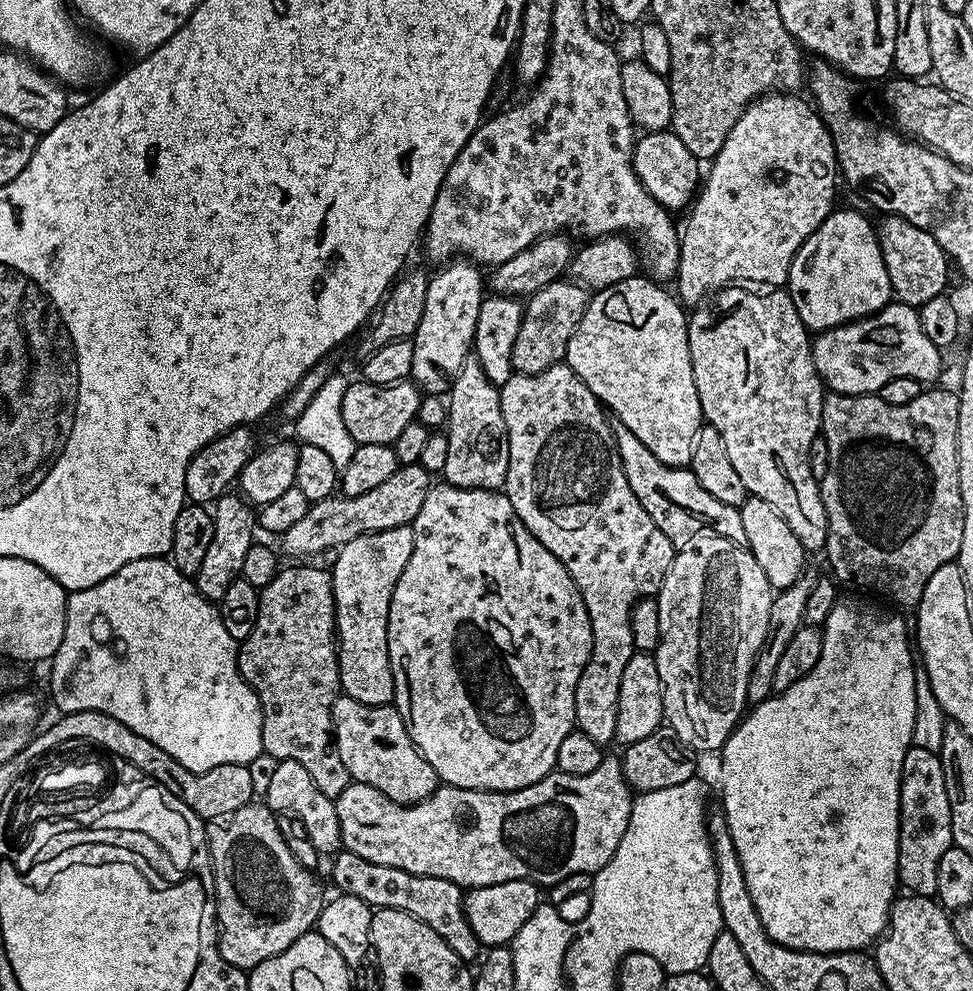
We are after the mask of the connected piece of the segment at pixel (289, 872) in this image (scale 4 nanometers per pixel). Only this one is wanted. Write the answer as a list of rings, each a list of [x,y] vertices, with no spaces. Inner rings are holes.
[[[253,802],[230,814],[218,814],[206,822],[208,846],[206,854],[212,860],[212,877],[214,878],[214,901],[216,904],[215,923],[220,923],[218,943],[222,958],[230,966],[254,970],[266,958],[282,954],[302,934],[313,931],[316,920],[326,903],[326,895],[320,889],[320,880],[313,869],[298,862],[293,845],[284,841],[280,833],[281,821],[276,813],[268,809],[263,802]]]

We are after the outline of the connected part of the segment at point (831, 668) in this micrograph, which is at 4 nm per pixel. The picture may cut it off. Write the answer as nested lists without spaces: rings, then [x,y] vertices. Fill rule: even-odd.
[[[841,595],[822,626],[822,658],[818,658],[814,670],[810,670],[806,678],[798,678],[798,682],[794,682],[794,686],[790,686],[785,692],[775,693],[755,705],[728,735],[722,749],[722,815],[728,823],[728,833],[734,842],[738,862],[742,862],[746,890],[750,890],[750,898],[758,910],[758,918],[762,918],[766,935],[774,942],[799,952],[855,952],[871,949],[874,942],[884,935],[884,929],[888,926],[888,916],[892,913],[892,902],[898,895],[900,775],[904,756],[909,748],[913,747],[917,665],[914,663],[914,648],[910,643],[909,621],[907,624],[899,616],[899,611],[888,608],[879,608],[878,605],[871,604],[868,600],[859,600],[856,596]]]

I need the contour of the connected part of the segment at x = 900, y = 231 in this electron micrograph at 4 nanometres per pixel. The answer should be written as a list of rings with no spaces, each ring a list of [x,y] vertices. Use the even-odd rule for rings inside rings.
[[[891,214],[885,215],[883,219],[878,224],[880,249],[882,260],[886,262],[886,274],[890,274],[895,299],[919,309],[920,305],[930,302],[930,298],[945,295],[950,261],[942,246],[938,246],[938,242],[929,232],[914,226],[914,222],[906,222],[900,216]]]

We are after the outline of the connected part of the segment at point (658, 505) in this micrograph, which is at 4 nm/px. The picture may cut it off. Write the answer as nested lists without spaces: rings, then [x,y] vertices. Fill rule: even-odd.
[[[621,420],[611,421],[612,433],[616,439],[616,449],[622,462],[622,470],[626,474],[626,482],[630,482],[630,490],[634,490],[634,498],[642,502],[642,510],[654,518],[654,526],[670,538],[674,546],[682,546],[690,542],[690,538],[701,534],[715,534],[733,540],[735,544],[746,545],[746,529],[742,527],[742,514],[734,506],[726,506],[726,502],[718,502],[712,497],[702,482],[692,473],[691,467],[675,468],[666,466],[666,462],[658,462],[646,446]]]

